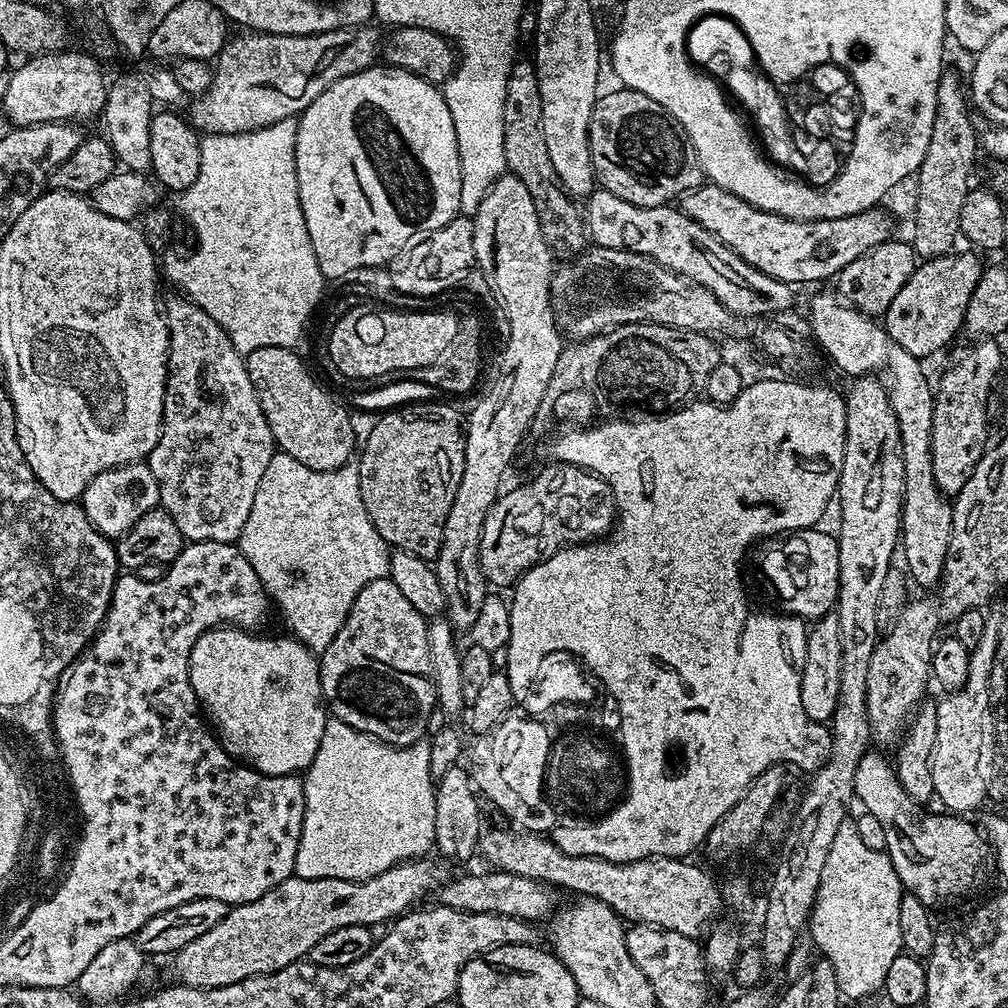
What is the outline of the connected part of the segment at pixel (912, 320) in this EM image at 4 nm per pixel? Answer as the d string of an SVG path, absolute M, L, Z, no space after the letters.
M953 251L951 254L935 256L917 263L914 274L906 278L906 286L898 290L894 302L884 312L882 327L891 340L906 354L914 354L921 358L940 352L964 327L964 311L970 302L970 294L974 294L974 286L978 286L980 275L985 265L975 251Z

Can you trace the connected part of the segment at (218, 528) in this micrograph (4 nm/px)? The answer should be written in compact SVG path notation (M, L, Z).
M187 298L167 301L168 322L168 381L164 391L164 421L154 450L147 456L148 469L158 482L159 507L165 508L178 522L185 541L209 540L210 542L239 541L242 526L250 518L250 506L254 506L254 494L258 494L258 482L270 466L270 458L278 449L276 439L266 422L262 402L250 382L245 357L230 342L226 330Z

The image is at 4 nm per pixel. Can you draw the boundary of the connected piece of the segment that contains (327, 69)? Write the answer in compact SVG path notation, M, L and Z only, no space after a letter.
M371 23L358 24L355 28L335 28L333 32L319 32L309 36L249 31L244 34L248 36L231 39L214 61L212 85L187 105L186 112L192 127L204 134L238 134L299 117L306 106L310 106L310 102L314 102L322 90L338 82L338 78L358 74L377 63L382 52L382 35L379 27L372 27Z

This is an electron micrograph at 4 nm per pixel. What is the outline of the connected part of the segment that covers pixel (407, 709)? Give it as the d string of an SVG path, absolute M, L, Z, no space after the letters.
M390 578L370 582L354 598L354 606L334 642L319 653L320 685L331 715L337 720L354 726L394 748L408 748L419 744L429 735L427 723L432 711L438 708L436 684L432 680L430 642L428 641L428 620L410 606L402 590L394 586Z

